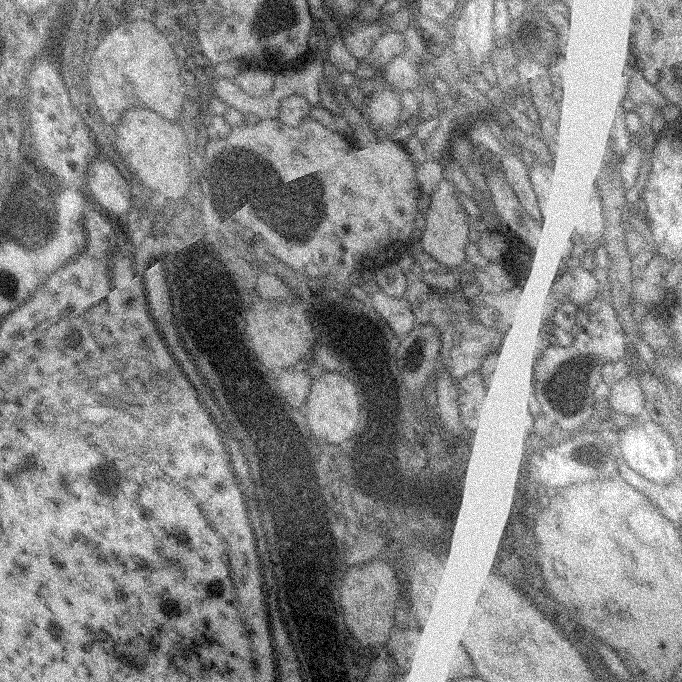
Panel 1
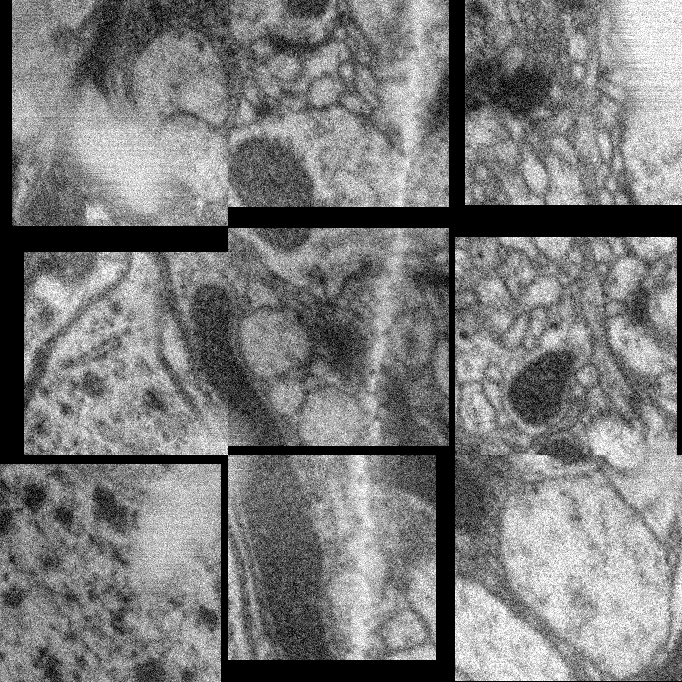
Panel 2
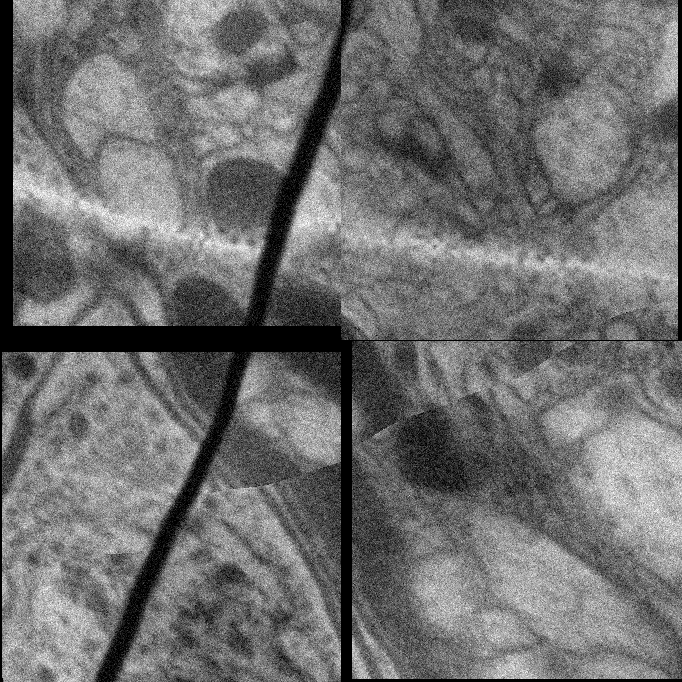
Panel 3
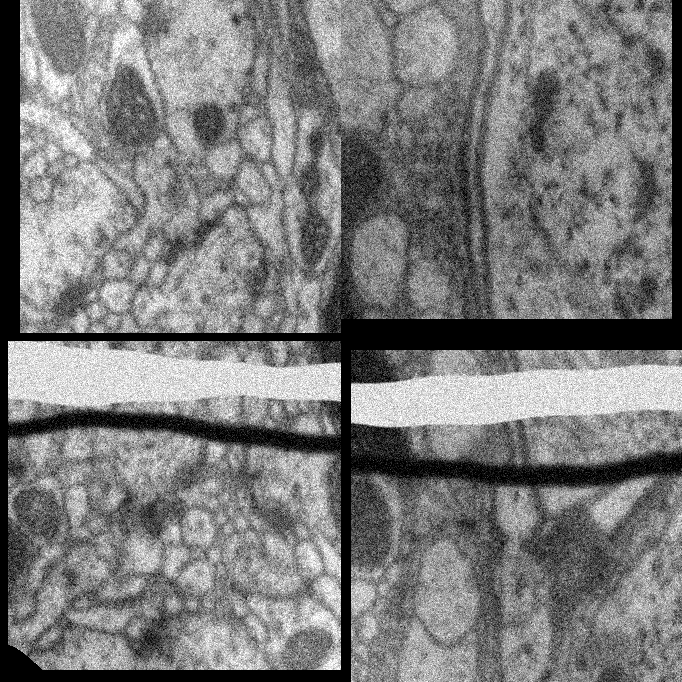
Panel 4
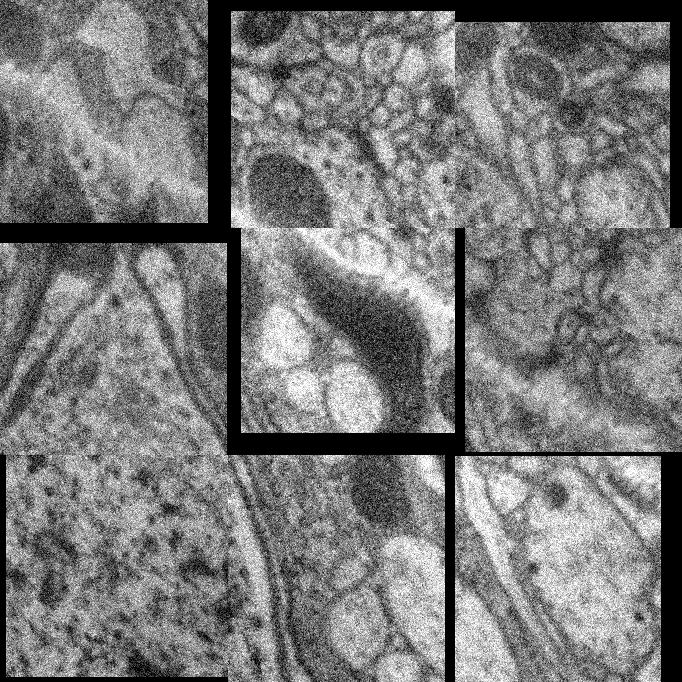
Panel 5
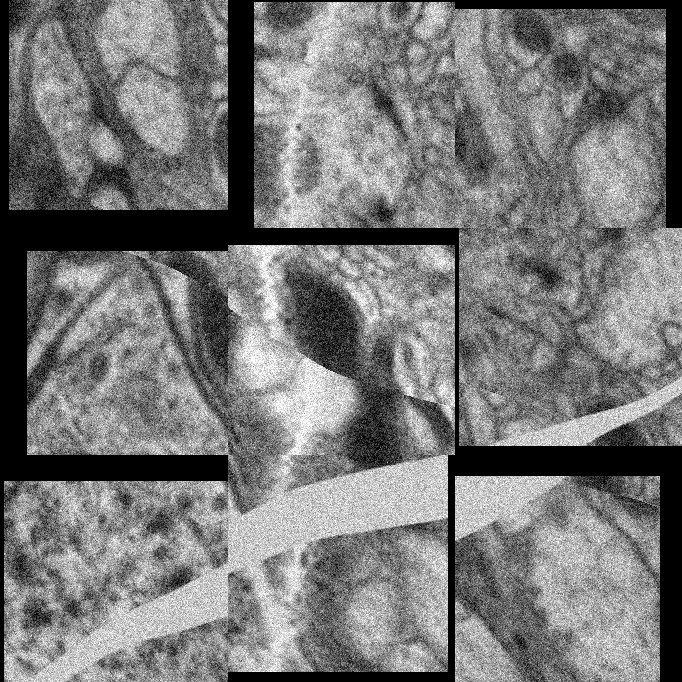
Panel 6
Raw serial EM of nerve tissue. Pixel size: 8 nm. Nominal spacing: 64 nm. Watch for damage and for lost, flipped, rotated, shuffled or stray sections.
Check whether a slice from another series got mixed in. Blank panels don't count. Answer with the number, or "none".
none

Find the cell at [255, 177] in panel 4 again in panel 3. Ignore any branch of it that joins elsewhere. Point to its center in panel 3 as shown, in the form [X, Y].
[478, 382]

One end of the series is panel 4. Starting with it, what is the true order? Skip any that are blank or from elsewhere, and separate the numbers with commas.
4, 5, 6, 3, 1, 2

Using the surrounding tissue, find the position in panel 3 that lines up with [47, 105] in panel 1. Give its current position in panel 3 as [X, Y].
[24, 154]

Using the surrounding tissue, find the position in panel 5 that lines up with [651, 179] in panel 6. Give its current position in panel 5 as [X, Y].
[652, 213]

